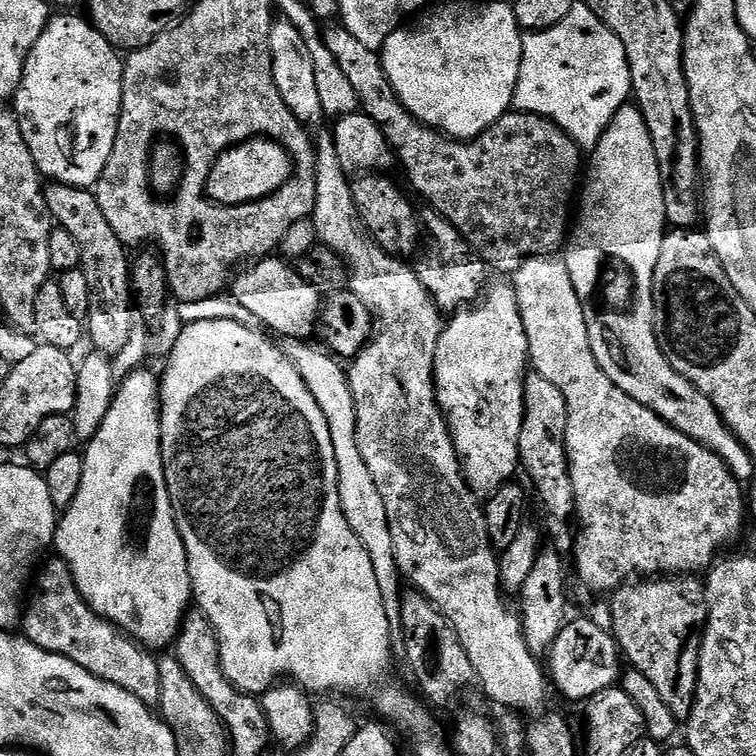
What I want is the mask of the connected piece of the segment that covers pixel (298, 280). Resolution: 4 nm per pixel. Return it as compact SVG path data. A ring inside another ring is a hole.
M261 258L251 266L245 267L248 269L244 273L241 271L231 281L230 295L242 306L246 306L246 310L250 310L257 325L265 324L260 326L269 333L277 332L278 335L289 336L292 340L307 341L304 339L315 328L317 331L318 321L322 316L322 294L309 280L302 279L299 271L293 265L292 268L288 265L291 263L287 259L276 259Z

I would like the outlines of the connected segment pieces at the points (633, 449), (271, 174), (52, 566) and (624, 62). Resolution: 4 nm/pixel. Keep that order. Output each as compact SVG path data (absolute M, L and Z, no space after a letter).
M533 256L527 260L517 272L511 273L510 283L516 292L516 305L522 318L522 326L526 330L528 343L528 358L531 367L542 378L547 378L562 390L562 398L566 398L568 413L566 414L566 434L564 435L564 449L568 455L568 474L574 488L575 523L580 523L580 533L576 536L576 572L580 580L592 592L605 592L611 594L623 584L629 583L633 578L660 578L667 574L675 578L685 574L700 574L712 567L714 561L721 555L723 548L728 548L744 532L744 492L741 481L737 480L732 472L725 466L719 456L714 455L710 449L703 448L689 436L671 428L658 414L654 414L642 402L630 398L598 366L594 358L594 350L590 350L590 334L586 326L584 304L574 290L574 282L570 282L570 274L566 266L559 259Z
M268 137L244 140L223 152L212 167L205 195L220 205L242 205L272 196L292 176L294 161L283 145Z
M53 558L46 564L39 569L22 612L24 639L50 654L58 654L62 658L70 658L70 662L78 662L82 670L94 674L94 678L102 678L102 682L110 682L134 694L138 702L149 706L159 705L162 682L158 679L157 657L149 649L137 644L131 636L115 628L110 621L103 620L85 602L67 562Z
M582 2L573 3L570 14L540 32L529 31L522 42L522 62L518 70L518 82L512 95L512 108L517 112L528 112L541 116L556 124L571 138L577 148L591 150L598 146L603 132L611 124L618 110L629 103L632 96L632 79L628 70L628 59L614 30L610 30Z

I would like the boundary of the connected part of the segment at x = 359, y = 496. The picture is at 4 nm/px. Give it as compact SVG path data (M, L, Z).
M296 346L300 348L291 349L290 359L292 365L298 370L302 382L314 396L314 402L322 410L326 422L330 428L330 442L333 443L334 458L338 464L338 490L340 491L340 505L346 514L346 522L350 522L350 530L358 534L362 546L370 554L370 562L374 564L374 570L378 574L378 590L382 590L382 598L386 608L386 618L390 624L390 630L396 634L400 631L400 597L402 595L402 577L399 568L396 567L394 558L394 544L390 538L390 522L386 518L386 502L382 502L382 494L378 494L378 486L374 482L374 477L370 475L370 470L366 470L366 462L362 462L362 454L358 451L356 441L356 411L354 410L354 400L352 391L348 386L348 374L342 367L341 361L327 351L315 352L308 346Z

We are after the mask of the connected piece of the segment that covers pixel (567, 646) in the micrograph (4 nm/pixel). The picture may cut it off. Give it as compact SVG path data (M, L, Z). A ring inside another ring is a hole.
M592 620L565 623L564 629L552 644L551 660L551 683L553 680L557 690L568 700L587 702L594 694L613 687L622 672L622 656L616 646L616 637L607 627L599 628Z

